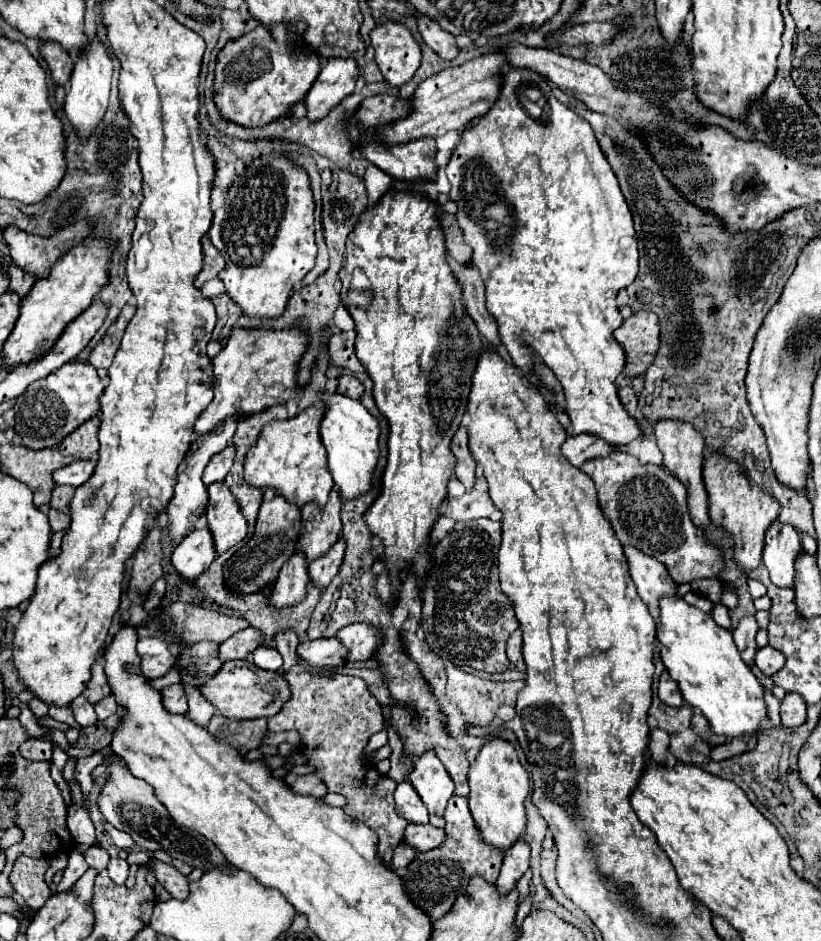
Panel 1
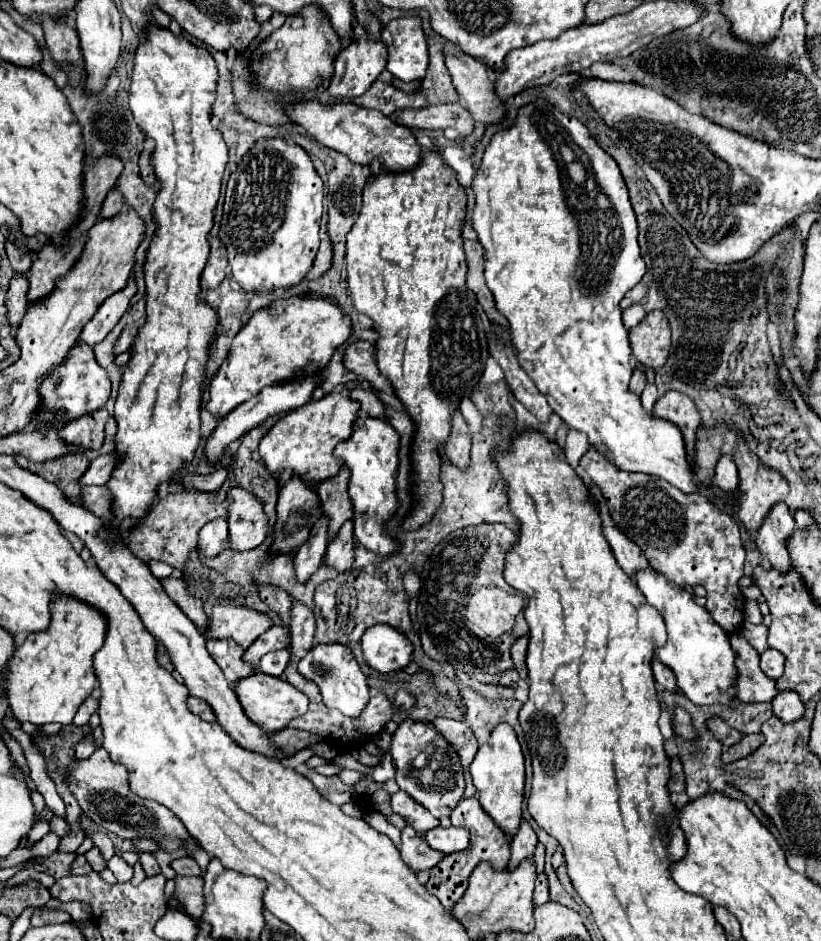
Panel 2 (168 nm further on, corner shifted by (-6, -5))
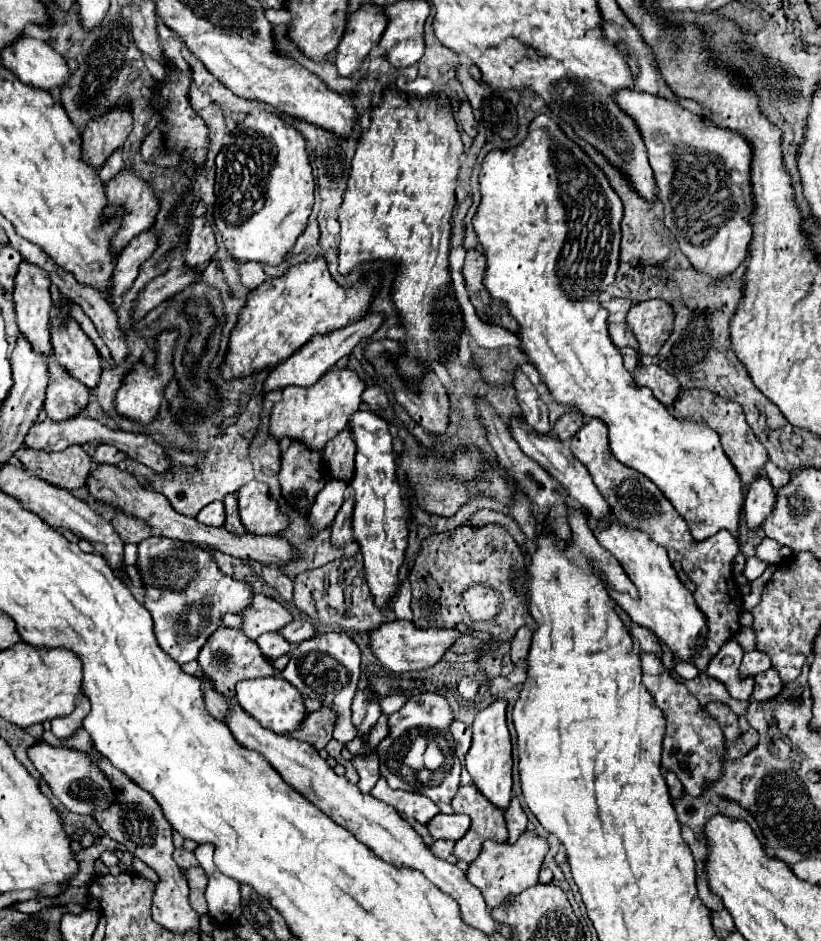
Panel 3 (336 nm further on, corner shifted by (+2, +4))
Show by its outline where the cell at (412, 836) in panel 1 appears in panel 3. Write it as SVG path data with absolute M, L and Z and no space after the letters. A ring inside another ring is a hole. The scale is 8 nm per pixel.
M436 814L428 824L428 832L432 838L444 838L444 840L460 840L468 828L470 818L466 814Z

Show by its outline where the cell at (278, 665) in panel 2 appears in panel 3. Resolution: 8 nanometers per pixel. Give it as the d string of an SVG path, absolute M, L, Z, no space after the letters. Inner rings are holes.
M266 632L262 634L258 640L256 640L258 648L262 650L262 654L268 658L268 660L276 660L278 656L284 656L284 654L290 654L292 652L292 644L286 642L282 636L278 636L276 632Z

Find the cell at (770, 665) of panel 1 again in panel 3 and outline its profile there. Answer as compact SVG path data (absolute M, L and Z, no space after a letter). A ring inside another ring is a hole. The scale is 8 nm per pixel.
M752 650L746 652L742 658L742 666L740 666L740 674L742 676L758 676L760 672L766 672L770 668L770 660L764 656L764 652Z

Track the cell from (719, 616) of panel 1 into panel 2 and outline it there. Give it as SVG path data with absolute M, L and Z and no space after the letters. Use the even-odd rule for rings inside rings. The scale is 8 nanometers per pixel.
M734 633L730 637L730 645L736 653L736 699L742 703L770 701L778 689L776 683L758 667L760 653L744 639L742 633Z

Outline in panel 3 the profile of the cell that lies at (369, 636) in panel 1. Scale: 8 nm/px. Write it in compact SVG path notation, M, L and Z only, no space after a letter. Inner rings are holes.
M392 620L370 630L370 650L378 658L378 662L392 672L424 670L440 662L444 652L458 636L460 634L456 630L420 630L408 620Z

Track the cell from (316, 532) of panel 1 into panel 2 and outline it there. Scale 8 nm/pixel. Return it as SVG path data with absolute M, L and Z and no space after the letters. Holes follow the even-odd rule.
M342 465L334 477L318 485L322 511L330 517L330 539L334 539L344 521L352 519L352 499L348 495L348 481L350 471L346 465Z

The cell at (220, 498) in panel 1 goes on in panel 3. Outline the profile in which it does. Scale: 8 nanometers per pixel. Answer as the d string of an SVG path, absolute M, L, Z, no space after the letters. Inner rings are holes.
M252 480L236 492L236 498L242 524L250 534L266 536L286 528L288 520L278 512L276 502L268 496L266 484Z

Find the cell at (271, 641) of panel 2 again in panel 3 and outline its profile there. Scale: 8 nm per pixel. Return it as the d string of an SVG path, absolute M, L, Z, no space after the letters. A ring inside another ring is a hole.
M294 618L290 624L286 624L286 628L280 628L278 634L284 636L290 644L300 644L302 640L312 638L316 634L316 630L314 630L314 626L310 622Z

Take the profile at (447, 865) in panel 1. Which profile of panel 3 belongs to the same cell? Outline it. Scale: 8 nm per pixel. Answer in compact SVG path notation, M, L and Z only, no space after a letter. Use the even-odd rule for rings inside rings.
M474 784L470 786L460 786L454 800L452 800L454 812L468 814L472 816L470 830L466 832L464 838L460 838L454 844L454 858L472 862L484 840L494 840L494 842L506 842L508 840L508 830L504 822L504 812L490 804Z

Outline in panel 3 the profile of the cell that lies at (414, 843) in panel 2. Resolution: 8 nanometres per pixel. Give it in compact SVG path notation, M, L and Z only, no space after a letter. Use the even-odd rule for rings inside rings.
M436 840L434 844L430 844L430 852L434 852L434 856L438 856L442 860L448 860L450 858L452 848L454 848L454 842L452 840Z

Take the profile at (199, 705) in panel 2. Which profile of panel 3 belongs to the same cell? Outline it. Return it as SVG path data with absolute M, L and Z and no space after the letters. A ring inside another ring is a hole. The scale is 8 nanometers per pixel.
M204 686L204 704L206 704L206 710L218 718L218 720L224 720L226 718L226 710L228 710L228 702L222 698L222 694L218 694L212 686Z

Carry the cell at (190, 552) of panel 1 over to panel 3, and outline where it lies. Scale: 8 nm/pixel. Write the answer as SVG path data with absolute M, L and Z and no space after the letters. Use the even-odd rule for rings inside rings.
M222 502L208 504L206 508L200 510L196 520L200 524L208 524L208 526L222 526L224 524L224 504Z

